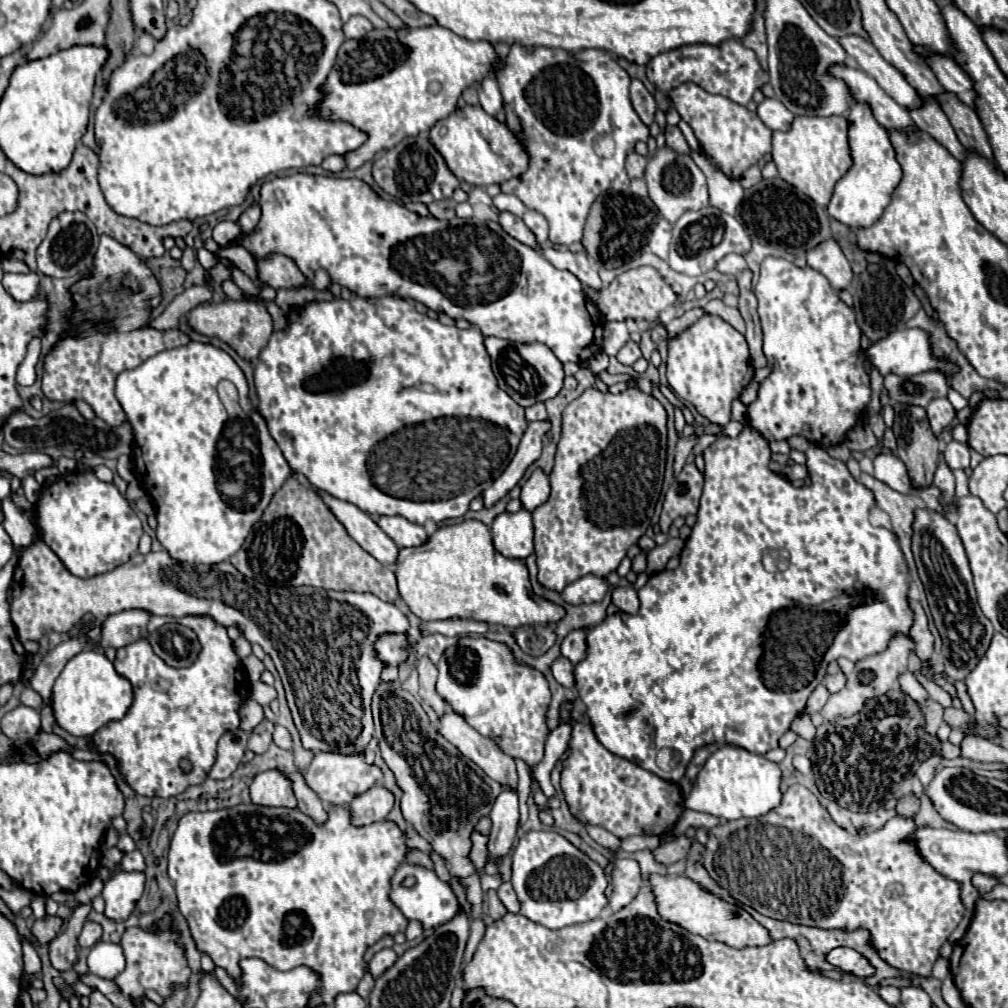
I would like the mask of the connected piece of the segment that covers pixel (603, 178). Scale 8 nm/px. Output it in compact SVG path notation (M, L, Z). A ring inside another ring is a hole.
M511 48L509 56L503 60L505 70L497 72L499 88L503 94L505 122L511 132L515 132L529 156L529 168L507 182L501 184L501 192L515 194L527 208L541 212L549 222L549 240L559 246L571 246L581 240L581 230L589 208L597 194L609 190L627 192L629 176L625 172L625 158L635 150L637 142L649 140L649 128L635 114L629 100L629 74L601 50L581 50L581 52L561 52L561 48L535 48L533 54L525 48ZM597 134L609 134L615 140L615 154L611 158L599 158L593 148L593 138Z

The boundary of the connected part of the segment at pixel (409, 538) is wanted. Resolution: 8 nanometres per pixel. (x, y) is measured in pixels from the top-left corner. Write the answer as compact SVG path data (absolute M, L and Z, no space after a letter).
M381 516L381 518L377 518L377 524L401 548L423 546L429 538L429 534L425 532L423 526L411 524L403 516Z

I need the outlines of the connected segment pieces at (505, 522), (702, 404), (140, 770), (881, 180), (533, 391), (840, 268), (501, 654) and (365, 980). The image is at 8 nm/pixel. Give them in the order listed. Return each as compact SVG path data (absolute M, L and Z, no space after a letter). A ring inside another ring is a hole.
M519 510L515 514L501 514L491 526L495 548L507 558L525 560L534 551L532 513Z
M703 314L689 330L669 342L667 380L673 392L691 402L709 422L725 426L731 420L731 402L751 382L753 366L745 336L717 316Z
M151 616L147 628L155 630L164 623L179 623L191 628L198 637L203 650L197 658L197 662L189 668L171 668L167 666L161 658L155 656L147 640L137 640L125 648L117 650L115 658L115 670L119 676L127 678L133 686L133 704L127 710L127 714L121 720L115 720L113 724L107 724L93 736L93 744L101 754L111 754L119 762L119 772L123 780L141 796L159 796L159 798L169 798L179 792L183 792L187 786L201 784L207 778L209 768L215 762L215 748L217 740L221 738L223 732L227 730L237 730L239 728L239 716L237 708L245 702L247 698L247 678L243 676L241 662L237 660L237 654L231 646L231 640L227 636L225 628L217 628L213 620L201 620L197 616L187 616L187 618L175 618L169 616ZM189 758L193 762L193 772L183 774L179 770L179 760Z
M855 102L849 116L849 146L853 154L853 168L835 184L833 198L827 206L831 218L849 228L871 226L891 200L891 192L901 180L901 164L895 158L895 148L885 128L875 120L869 104Z
M485 338L487 352L491 354L493 372L499 380L499 386L523 408L529 408L537 402L555 398L563 388L563 366L555 354L545 344L509 344L501 338Z
M827 240L821 244L821 248L807 252L807 264L813 270L821 272L829 280L835 292L847 290L851 286L851 280L853 280L851 266L835 240Z
M471 636L459 638L455 646L447 648L437 668L437 692L457 714L461 714L477 732L493 738L505 754L517 756L529 766L541 762L547 740L545 712L551 700L549 684L541 672L521 668L505 644Z
M366 969L366 972L359 982L359 986L357 986L357 990L355 990L355 992L357 992L361 998L367 998L367 994L371 992L371 988L373 988L374 984L375 981L373 976L371 976L368 969Z

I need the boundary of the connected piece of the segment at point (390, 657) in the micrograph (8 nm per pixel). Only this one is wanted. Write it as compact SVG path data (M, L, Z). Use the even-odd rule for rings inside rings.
M393 634L393 636L381 636L377 640L377 654L385 664L401 664L407 658L407 650L403 650L405 634Z

